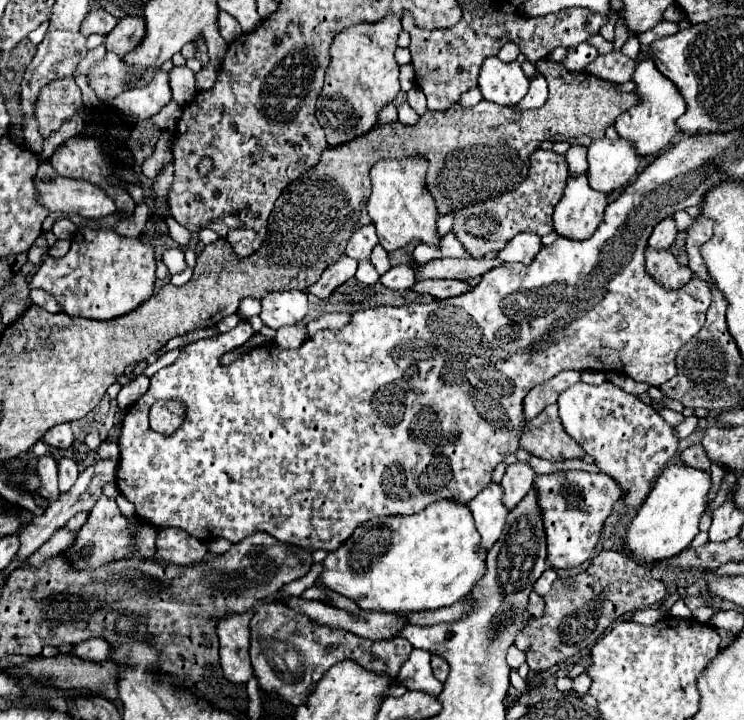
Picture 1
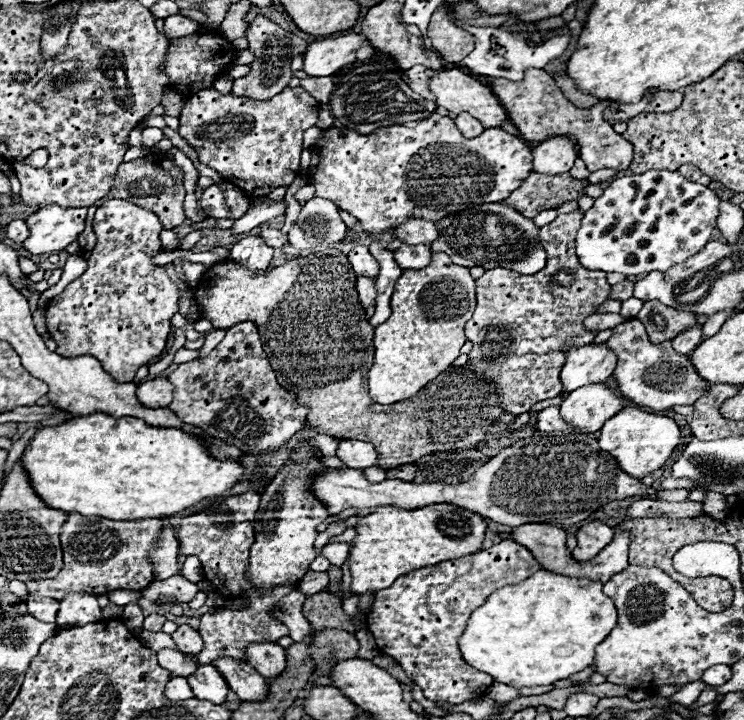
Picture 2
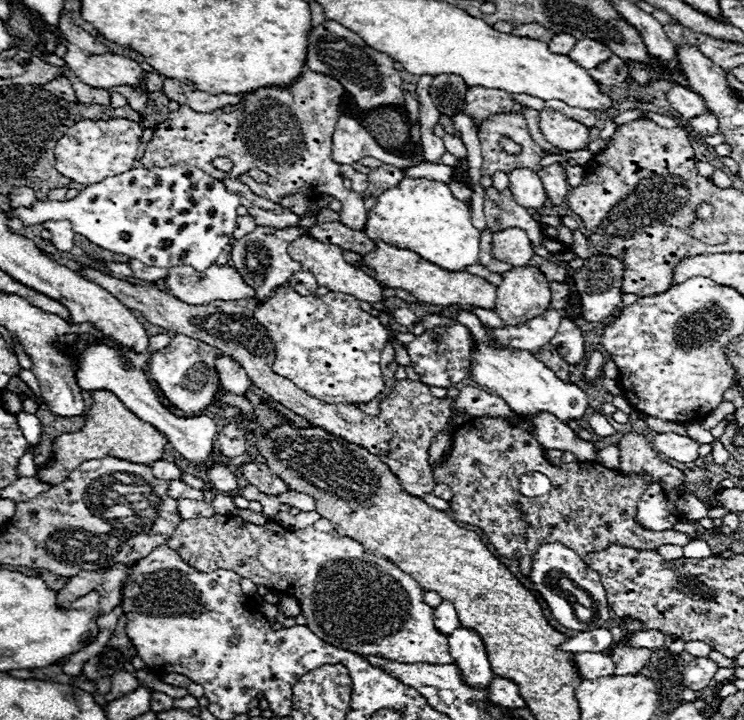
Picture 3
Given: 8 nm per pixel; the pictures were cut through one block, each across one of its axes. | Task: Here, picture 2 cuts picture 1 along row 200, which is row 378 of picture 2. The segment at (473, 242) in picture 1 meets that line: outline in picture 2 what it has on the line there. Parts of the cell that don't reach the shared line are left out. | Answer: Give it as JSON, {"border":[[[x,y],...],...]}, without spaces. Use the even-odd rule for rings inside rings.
{"border":[[[570,212],[558,214],[554,222],[540,228],[540,244],[548,254],[548,262],[540,272],[524,276],[508,268],[492,268],[476,280],[478,306],[464,326],[466,338],[474,344],[466,368],[470,368],[470,372],[482,372],[482,376],[494,384],[502,410],[514,418],[528,412],[532,404],[558,396],[562,392],[560,370],[566,362],[566,348],[590,344],[596,336],[596,332],[588,332],[582,322],[594,314],[598,304],[608,300],[610,284],[606,282],[606,272],[580,266],[574,254],[580,224],[582,212]],[[558,272],[570,272],[574,282],[570,286],[554,284],[554,274]]]}

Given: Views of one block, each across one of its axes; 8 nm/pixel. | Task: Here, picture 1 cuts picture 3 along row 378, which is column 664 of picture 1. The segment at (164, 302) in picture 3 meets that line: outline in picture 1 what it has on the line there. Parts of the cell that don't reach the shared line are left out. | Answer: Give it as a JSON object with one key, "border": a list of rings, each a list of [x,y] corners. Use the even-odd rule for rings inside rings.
{"border":[[[646,248],[646,272],[666,290],[680,290],[692,278],[690,268],[680,266],[670,250],[656,248]]]}

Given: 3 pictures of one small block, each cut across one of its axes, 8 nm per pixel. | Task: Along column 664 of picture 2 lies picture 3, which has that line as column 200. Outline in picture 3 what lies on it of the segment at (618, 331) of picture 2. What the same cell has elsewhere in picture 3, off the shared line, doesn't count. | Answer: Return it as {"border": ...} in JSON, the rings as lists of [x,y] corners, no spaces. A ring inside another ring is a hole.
{"border":[[[174,334],[166,348],[152,354],[152,358],[148,362],[148,370],[150,370],[148,376],[156,382],[156,386],[162,390],[162,394],[178,410],[198,412],[212,404],[214,394],[220,386],[218,374],[214,368],[214,356],[216,354],[212,354],[212,346],[208,346],[200,340],[192,340],[190,336],[184,336],[184,334]]]}

